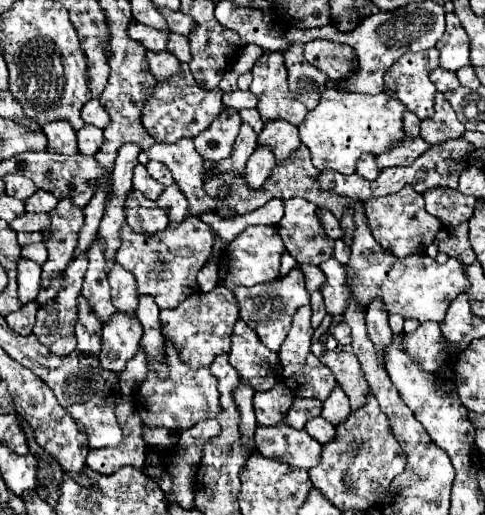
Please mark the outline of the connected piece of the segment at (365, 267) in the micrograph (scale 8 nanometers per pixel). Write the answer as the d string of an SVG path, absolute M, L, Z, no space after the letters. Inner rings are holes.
M357 201L355 213L355 235L351 243L351 261L347 265L353 297L357 299L359 307L365 309L373 299L379 299L383 303L383 309L387 313L399 313L405 319L417 319L417 321L437 321L441 323L445 319L445 313L451 305L451 301L469 289L469 281L463 273L463 265L457 259L449 259L447 263L437 263L425 253L417 253L405 259L393 257L393 253L385 251L371 235L363 203Z

